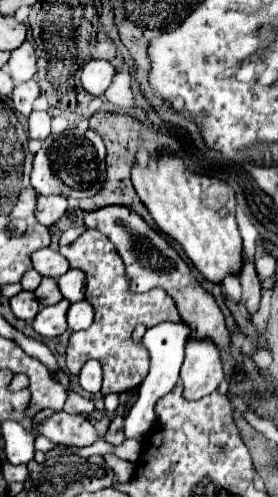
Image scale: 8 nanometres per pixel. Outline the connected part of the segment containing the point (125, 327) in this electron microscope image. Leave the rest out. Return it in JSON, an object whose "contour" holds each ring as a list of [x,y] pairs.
{"contour":[[[87,228],[73,244],[69,246],[61,246],[59,250],[71,264],[71,268],[79,268],[87,274],[87,292],[85,292],[85,300],[93,304],[95,308],[95,322],[87,328],[87,330],[81,330],[81,332],[73,332],[71,334],[71,340],[69,340],[69,346],[67,346],[67,368],[71,374],[79,374],[81,366],[89,360],[89,358],[95,358],[101,362],[103,366],[103,394],[111,394],[111,392],[125,392],[133,386],[139,386],[143,382],[143,378],[147,376],[149,372],[149,356],[147,356],[147,350],[141,346],[141,344],[135,344],[131,340],[131,332],[137,324],[145,324],[147,328],[159,324],[159,322],[165,322],[165,320],[173,320],[173,322],[181,322],[181,316],[177,312],[177,306],[175,306],[175,300],[163,292],[161,288],[153,288],[151,292],[145,292],[145,294],[133,294],[133,292],[127,292],[127,278],[125,278],[125,268],[123,268],[123,260],[119,254],[115,254],[115,246],[107,240],[107,236],[103,236],[99,230],[95,228]]]}

